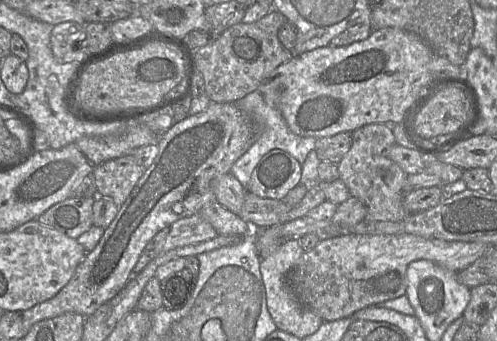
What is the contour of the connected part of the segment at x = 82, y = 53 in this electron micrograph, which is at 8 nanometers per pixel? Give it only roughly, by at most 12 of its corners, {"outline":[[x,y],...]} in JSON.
{"outline":[[85,23],[53,26],[50,43],[59,63],[83,61],[92,53],[85,40]]}

